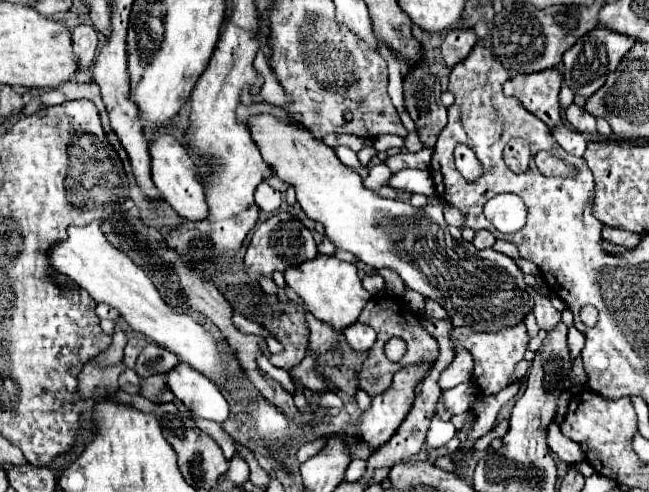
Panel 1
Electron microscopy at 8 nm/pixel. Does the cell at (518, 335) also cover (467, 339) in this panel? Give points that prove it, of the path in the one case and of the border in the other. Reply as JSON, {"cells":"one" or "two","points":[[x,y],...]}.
{"cells":"one","points":[[492,341]]}

